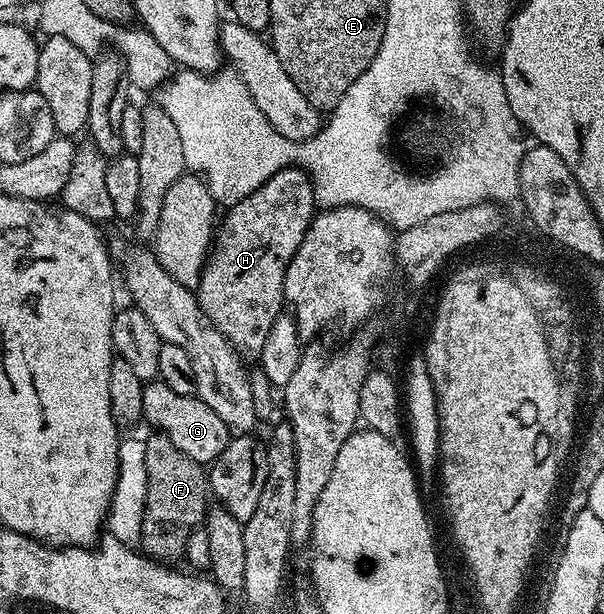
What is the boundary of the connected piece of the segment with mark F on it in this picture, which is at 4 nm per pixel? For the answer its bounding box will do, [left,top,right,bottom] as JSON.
[138,431,210,562]

